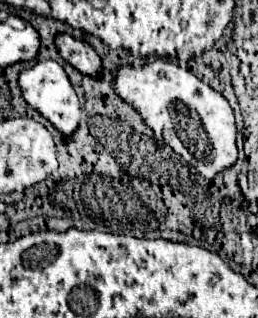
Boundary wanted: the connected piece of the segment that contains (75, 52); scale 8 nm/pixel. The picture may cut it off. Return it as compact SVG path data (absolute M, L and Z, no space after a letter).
M61 32L55 36L55 46L63 60L67 60L71 66L75 66L83 74L97 74L101 68L101 60L97 52L83 40Z

